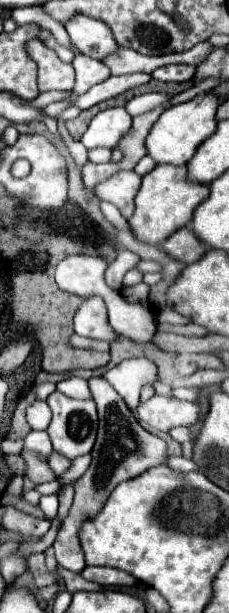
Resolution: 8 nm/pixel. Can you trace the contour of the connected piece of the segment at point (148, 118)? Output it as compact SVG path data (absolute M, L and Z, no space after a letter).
M157 107L153 111L147 111L143 115L133 117L133 125L129 129L129 133L119 141L117 149L121 149L123 153L123 169L133 169L137 165L137 161L141 157L145 157L145 137L149 133L149 129L153 127L153 123L157 121L157 117L161 115L163 107Z

